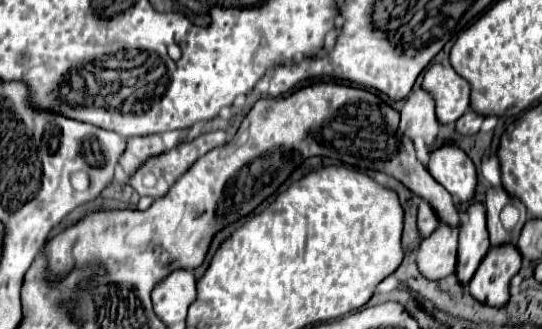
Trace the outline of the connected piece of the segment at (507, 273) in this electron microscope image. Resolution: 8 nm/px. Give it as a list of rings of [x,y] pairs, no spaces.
[[[493,246],[471,278],[471,294],[489,306],[505,306],[509,300],[509,282],[521,268],[517,246]]]

